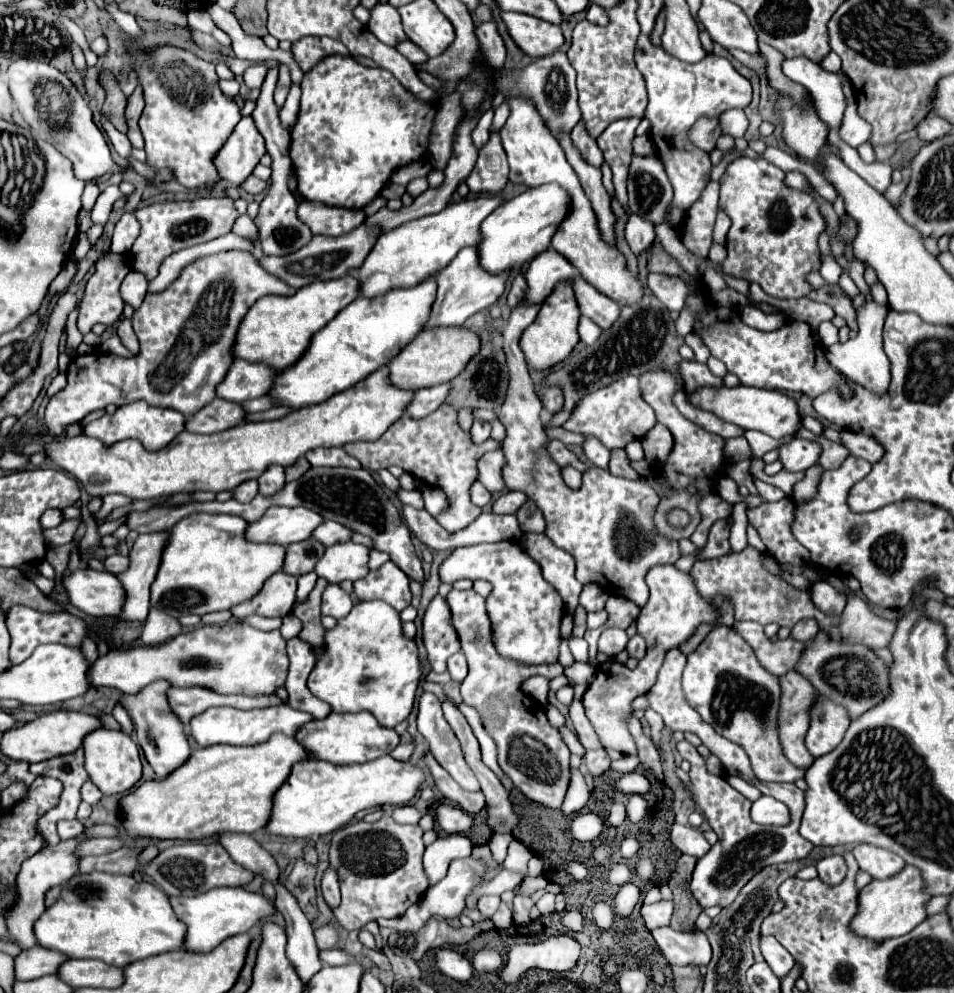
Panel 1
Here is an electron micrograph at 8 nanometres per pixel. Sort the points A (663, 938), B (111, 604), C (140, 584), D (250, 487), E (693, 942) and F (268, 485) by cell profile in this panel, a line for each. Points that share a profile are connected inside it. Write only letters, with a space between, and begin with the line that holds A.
A E
B
C
D
F

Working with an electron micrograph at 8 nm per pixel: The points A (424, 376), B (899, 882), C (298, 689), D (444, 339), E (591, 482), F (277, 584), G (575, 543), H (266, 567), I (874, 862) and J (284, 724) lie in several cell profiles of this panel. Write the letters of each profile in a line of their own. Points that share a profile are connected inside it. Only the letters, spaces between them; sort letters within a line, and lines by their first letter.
A D
B
C
E G
F
H
I
J

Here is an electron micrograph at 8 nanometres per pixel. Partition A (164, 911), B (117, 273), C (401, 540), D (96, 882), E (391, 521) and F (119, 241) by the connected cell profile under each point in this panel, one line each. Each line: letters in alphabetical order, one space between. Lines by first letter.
A D
B
C E
F

